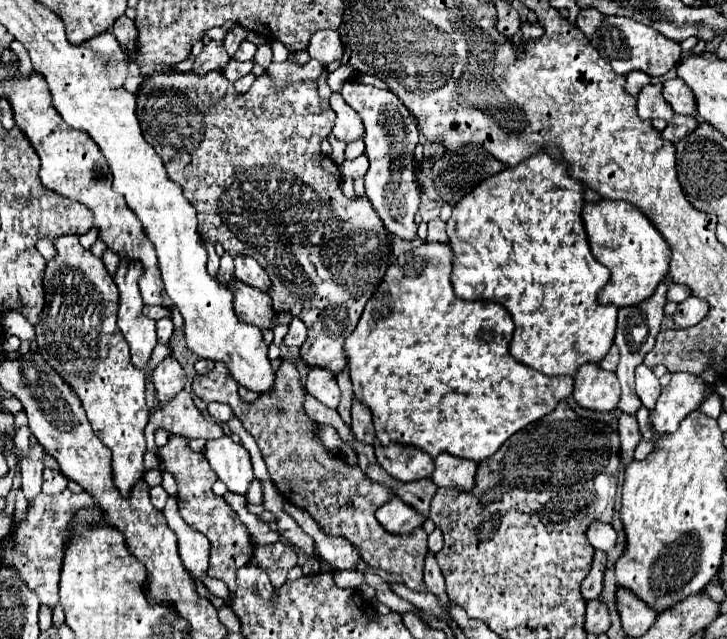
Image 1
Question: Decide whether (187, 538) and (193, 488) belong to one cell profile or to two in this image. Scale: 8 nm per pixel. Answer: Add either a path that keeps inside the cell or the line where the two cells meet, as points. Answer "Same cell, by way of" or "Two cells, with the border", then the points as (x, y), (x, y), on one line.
Two cells, with the border (171, 473), (177, 481), (177, 494), (175, 496), (180, 515), (190, 527), (204, 534), (210, 540), (211, 549), (209, 556)

